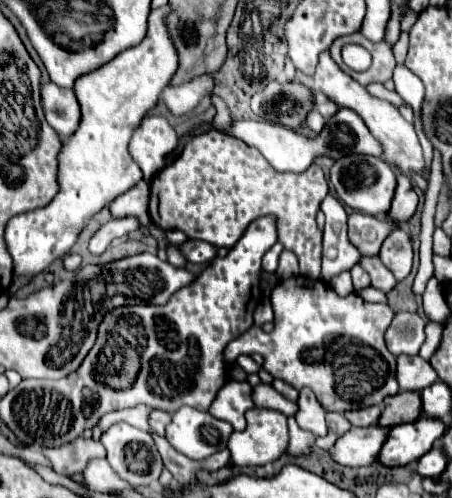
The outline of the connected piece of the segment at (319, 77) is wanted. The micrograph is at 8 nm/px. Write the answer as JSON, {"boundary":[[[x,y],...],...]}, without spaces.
{"boundary":[[[324,51],[318,59],[318,67],[316,67],[316,73],[312,77],[306,77],[306,75],[300,75],[296,73],[296,77],[306,83],[308,87],[314,87],[314,91],[320,91],[324,95],[328,95],[330,99],[334,99],[340,107],[350,107],[354,111],[358,111],[358,115],[362,115],[364,123],[370,127],[370,131],[374,133],[374,137],[382,143],[384,147],[384,159],[392,165],[398,165],[402,171],[406,173],[416,173],[424,179],[428,179],[428,173],[426,173],[426,163],[424,163],[424,155],[422,155],[422,147],[420,147],[420,141],[416,137],[416,131],[414,127],[400,115],[398,107],[394,107],[392,103],[388,101],[382,101],[382,99],[376,99],[372,97],[366,87],[362,87],[360,83],[356,83],[350,75],[346,75],[332,59],[330,59],[330,53]]]}

